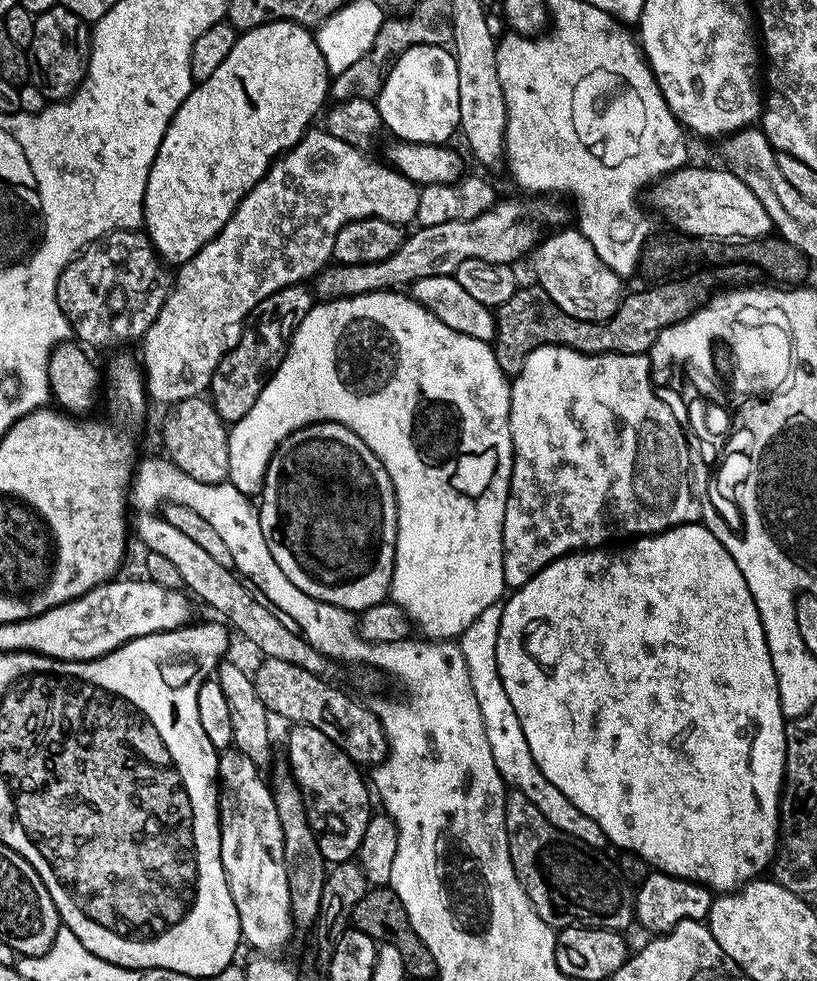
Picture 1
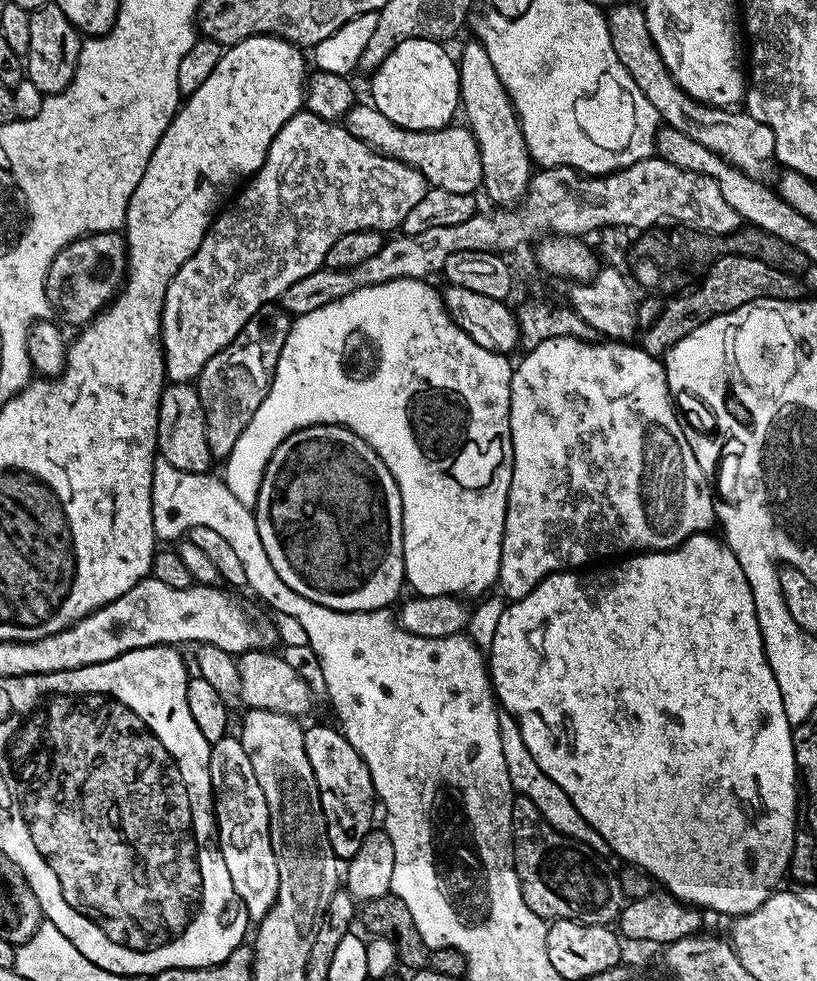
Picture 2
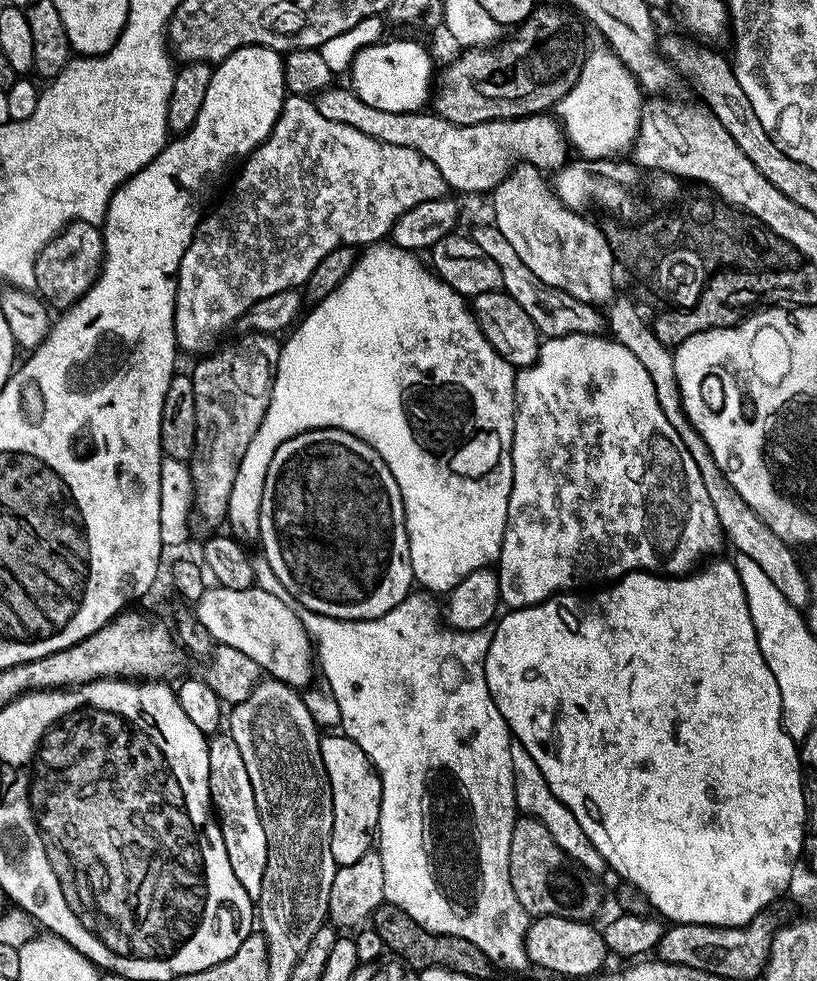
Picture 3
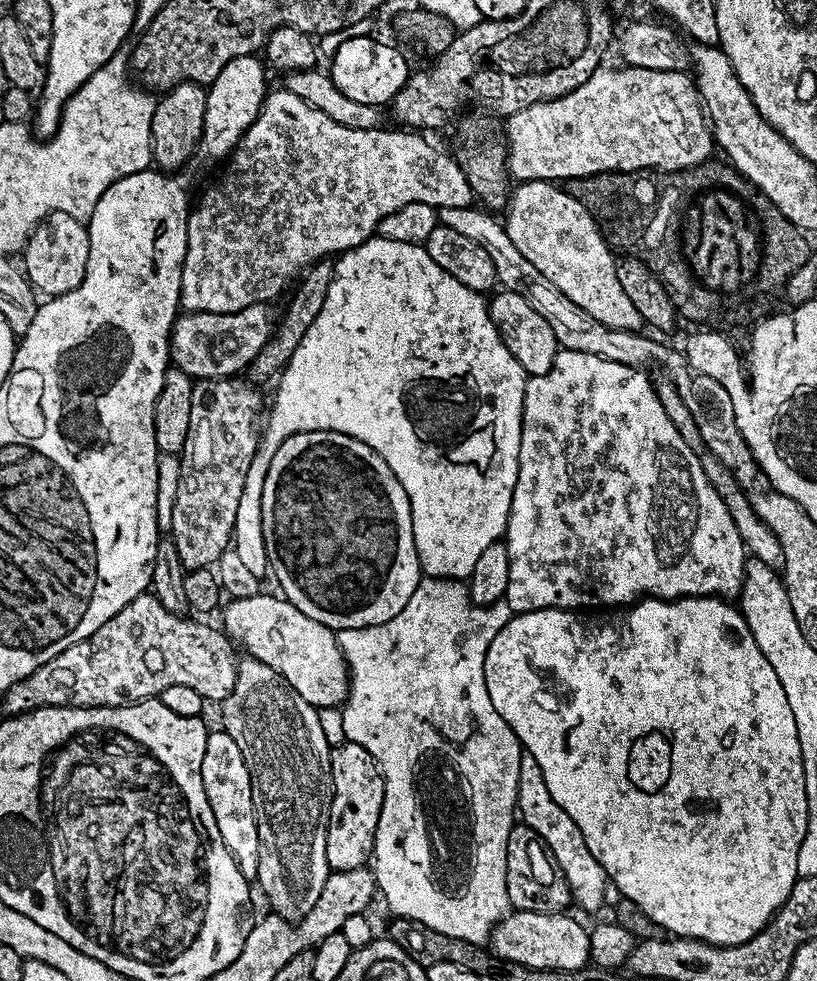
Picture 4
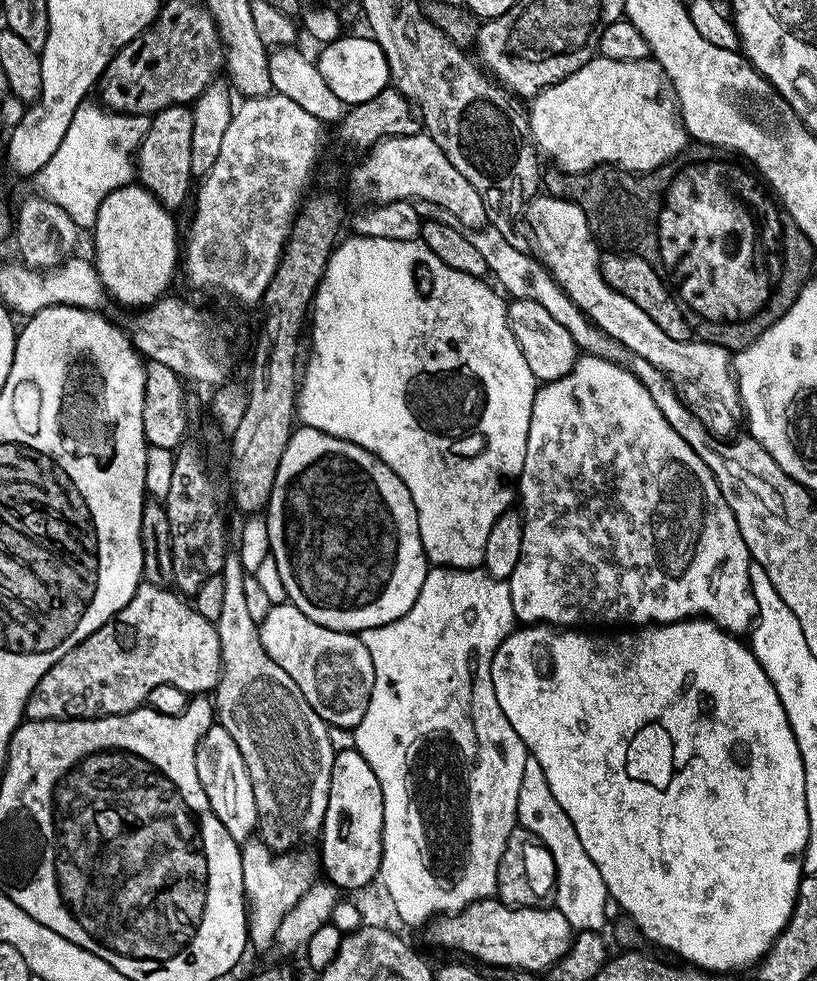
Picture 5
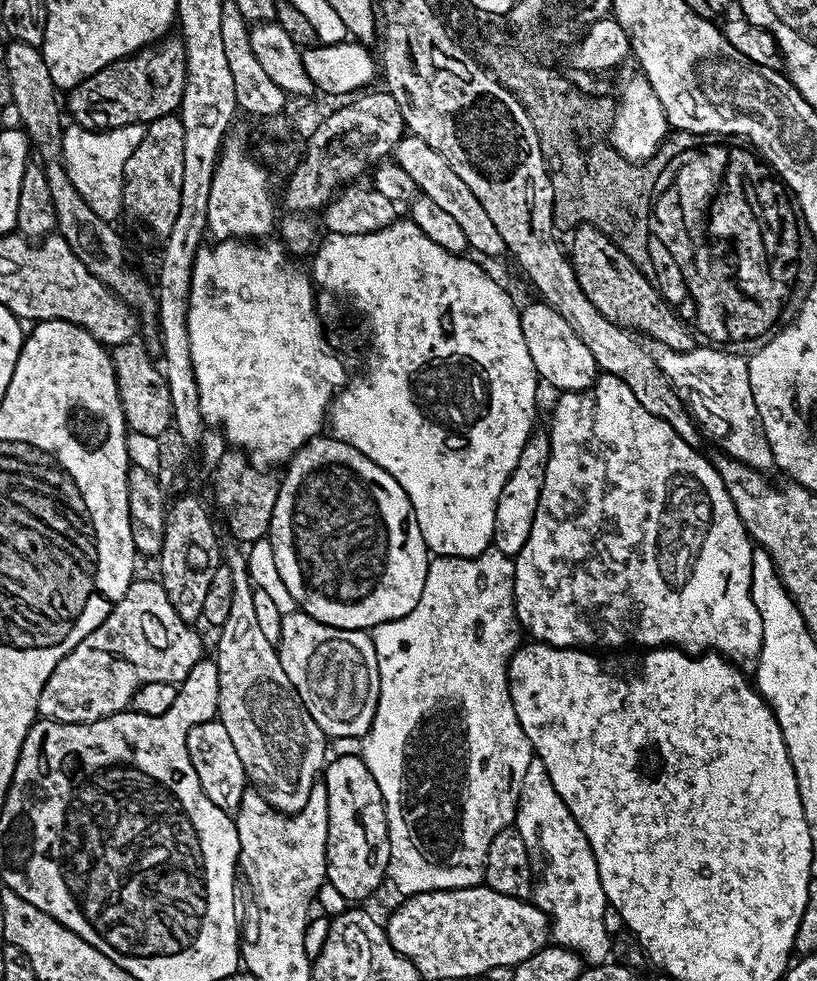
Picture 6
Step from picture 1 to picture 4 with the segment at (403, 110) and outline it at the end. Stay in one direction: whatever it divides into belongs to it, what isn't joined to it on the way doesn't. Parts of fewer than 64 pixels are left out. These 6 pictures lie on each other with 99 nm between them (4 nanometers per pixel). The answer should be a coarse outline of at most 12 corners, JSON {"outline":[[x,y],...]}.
{"outline":[[350,38],[330,58],[354,102],[391,105],[410,67],[399,47]]}

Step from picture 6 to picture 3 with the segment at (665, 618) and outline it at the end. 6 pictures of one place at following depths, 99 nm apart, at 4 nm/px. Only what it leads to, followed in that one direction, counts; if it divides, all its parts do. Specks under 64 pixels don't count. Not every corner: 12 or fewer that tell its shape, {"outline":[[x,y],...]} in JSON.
{"outline":[[646,366],[516,374],[501,605],[725,547]]}

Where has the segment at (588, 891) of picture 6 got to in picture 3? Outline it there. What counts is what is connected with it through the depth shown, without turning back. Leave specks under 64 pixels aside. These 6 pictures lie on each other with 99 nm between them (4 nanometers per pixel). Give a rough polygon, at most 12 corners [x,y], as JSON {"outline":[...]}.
{"outline":[[510,746],[517,809],[587,872],[606,865],[538,762]]}

